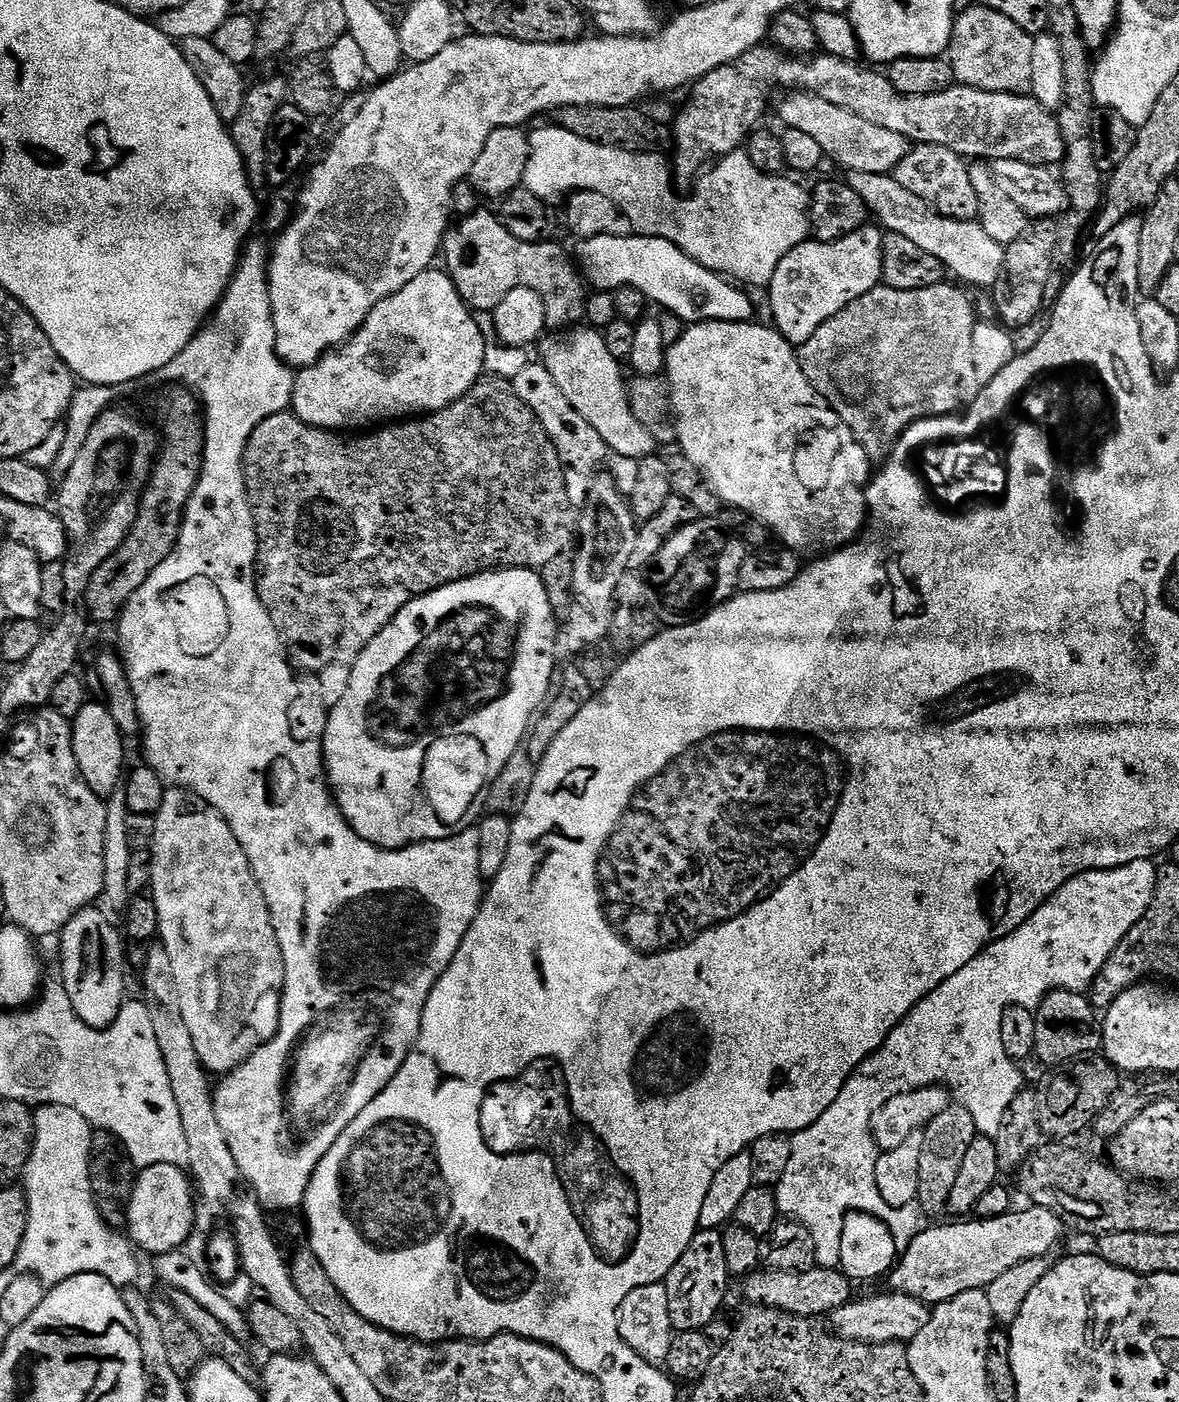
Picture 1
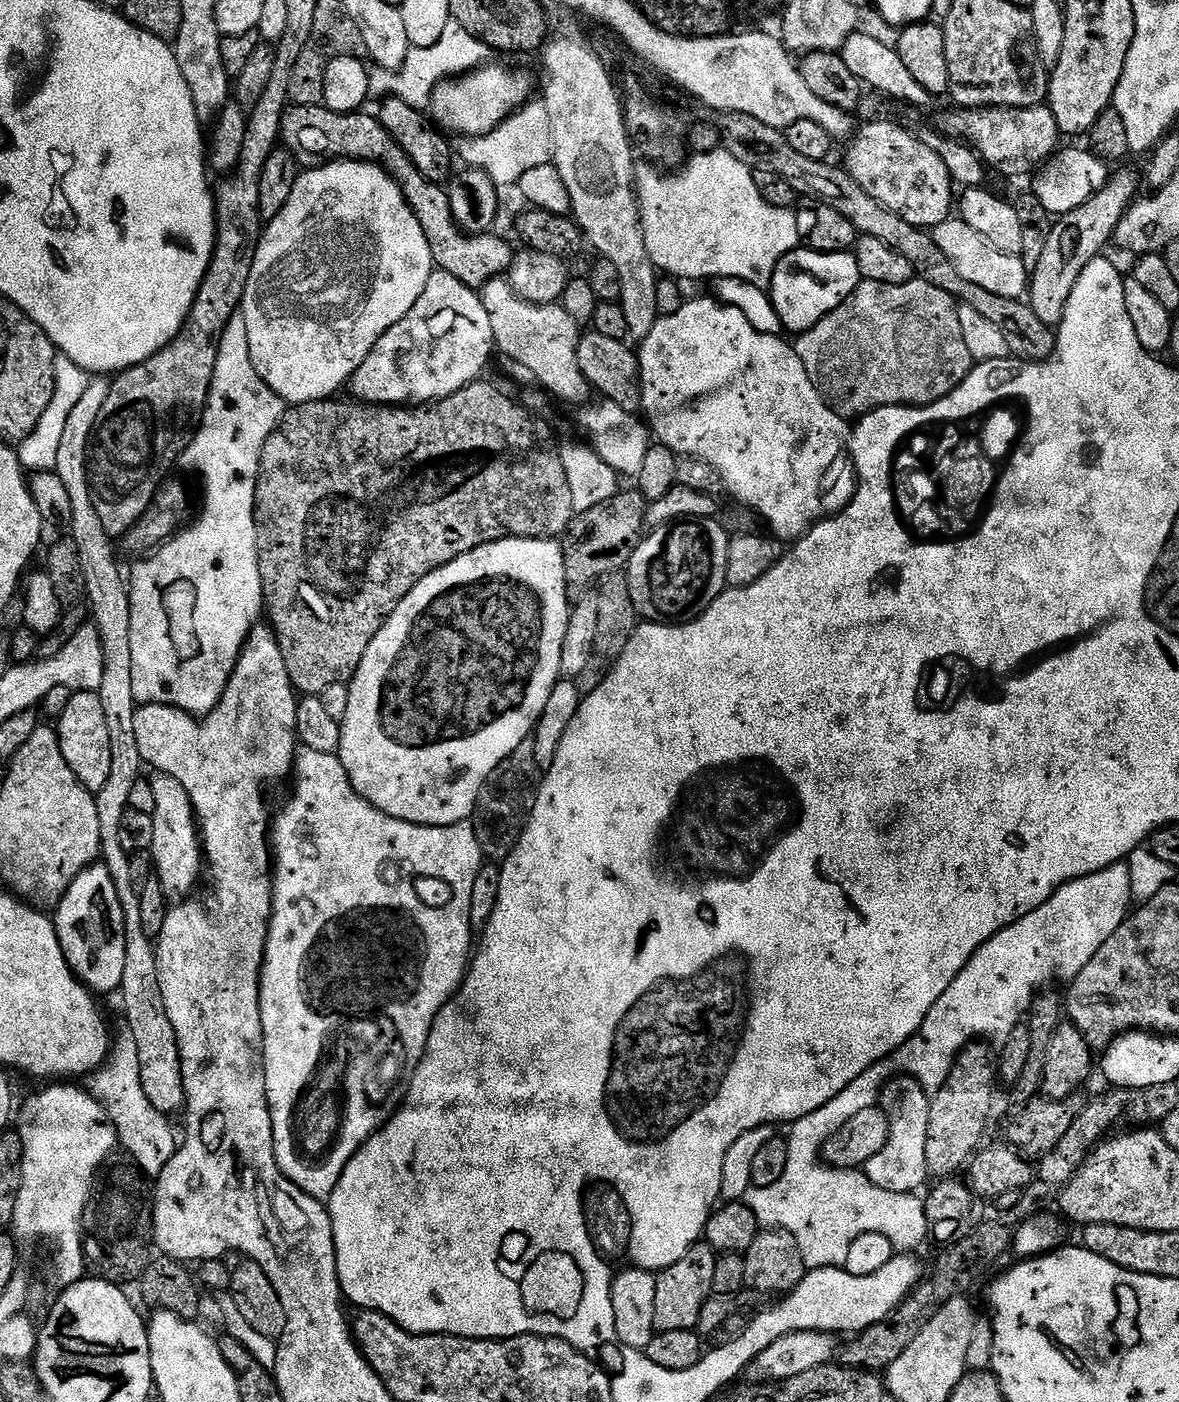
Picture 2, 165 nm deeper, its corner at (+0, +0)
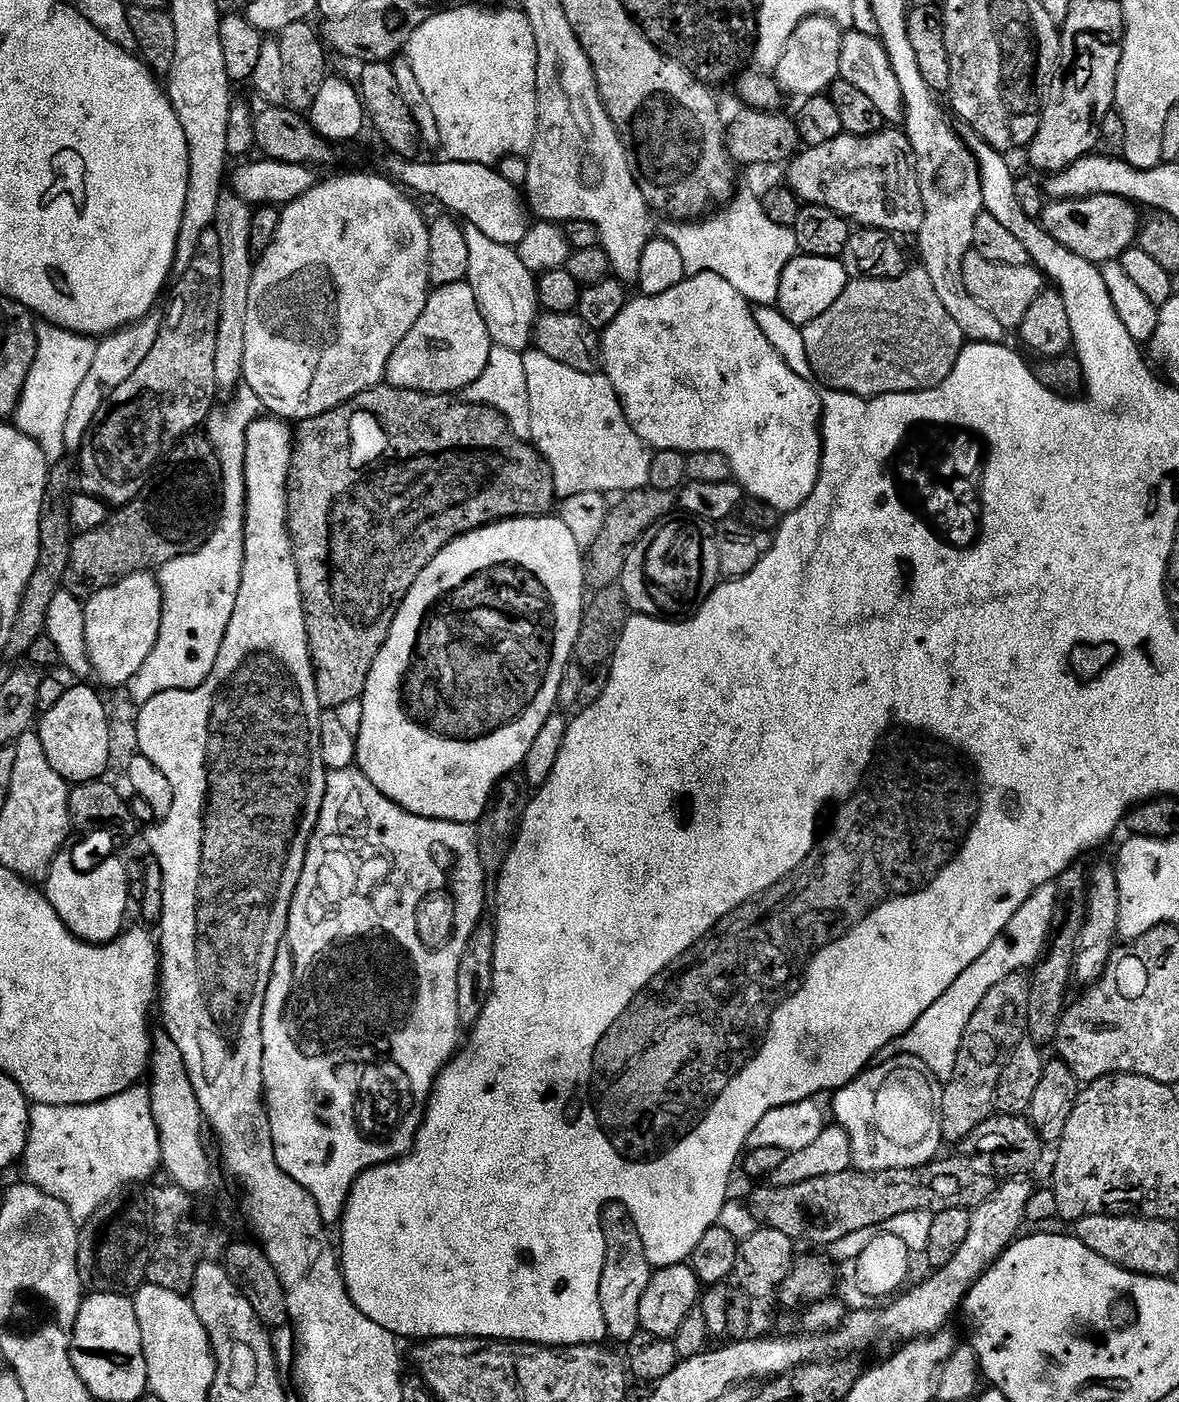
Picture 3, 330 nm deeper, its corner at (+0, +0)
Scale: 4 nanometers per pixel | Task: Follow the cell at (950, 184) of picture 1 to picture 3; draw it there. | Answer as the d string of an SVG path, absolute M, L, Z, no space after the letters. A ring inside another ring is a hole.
M885 130L872 136L845 134L834 138L834 142L825 142L823 146L805 147L792 157L787 168L787 187L791 188L792 193L804 204L817 204L834 210L860 228L880 228L884 232L899 234L901 237L920 231L924 221L922 190L916 173L916 157L912 155L912 147L903 131Z

